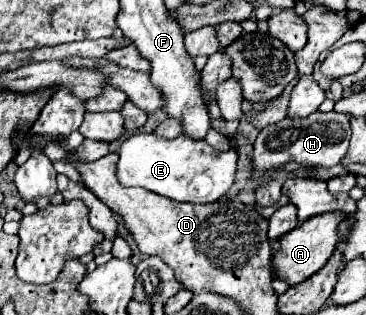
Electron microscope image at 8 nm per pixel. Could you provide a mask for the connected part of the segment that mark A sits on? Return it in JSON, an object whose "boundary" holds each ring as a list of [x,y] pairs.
{"boundary":[[[344,213],[318,215],[318,217],[312,217],[312,219],[304,221],[302,225],[292,229],[284,237],[280,237],[278,239],[280,249],[276,249],[274,255],[272,255],[272,273],[274,273],[274,277],[278,277],[278,279],[282,279],[290,285],[296,285],[296,283],[308,279],[320,267],[324,267],[326,261],[330,259],[330,253],[334,251],[334,247],[342,241],[336,235],[336,227],[344,217],[346,217]]]}

